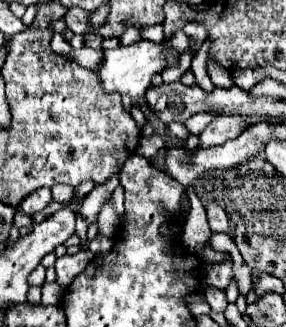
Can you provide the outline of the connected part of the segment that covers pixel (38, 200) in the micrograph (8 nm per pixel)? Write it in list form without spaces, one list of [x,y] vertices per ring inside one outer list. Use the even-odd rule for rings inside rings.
[[[36,189],[36,193],[28,195],[22,203],[20,203],[20,209],[28,215],[34,215],[38,211],[42,211],[48,203],[52,201],[52,191],[50,189]]]

